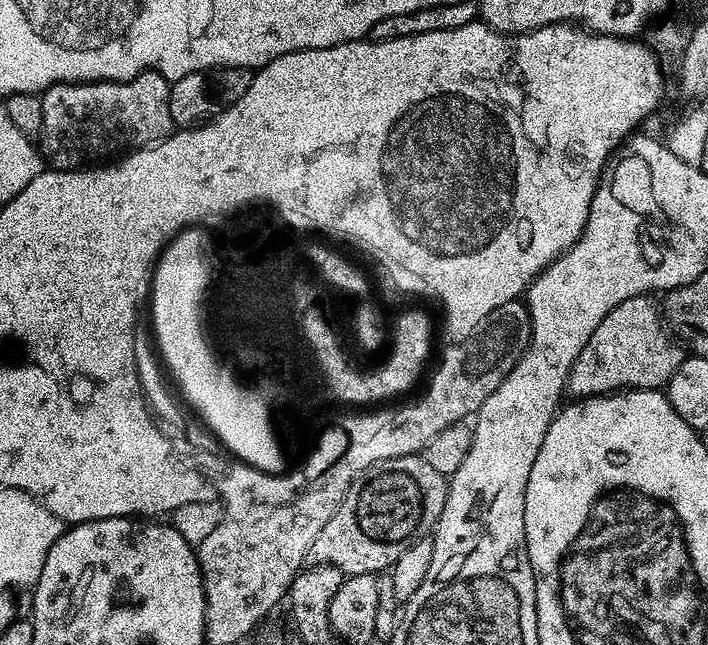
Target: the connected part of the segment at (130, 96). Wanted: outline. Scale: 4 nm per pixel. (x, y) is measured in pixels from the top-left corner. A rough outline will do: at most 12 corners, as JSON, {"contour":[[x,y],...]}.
{"contour":[[170,81],[58,83],[43,151],[80,170],[173,135]]}

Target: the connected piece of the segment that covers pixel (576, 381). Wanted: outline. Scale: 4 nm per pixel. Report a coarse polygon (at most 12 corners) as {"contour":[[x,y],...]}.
{"contour":[[651,295],[626,298],[568,374],[573,397],[660,390],[686,359]]}

